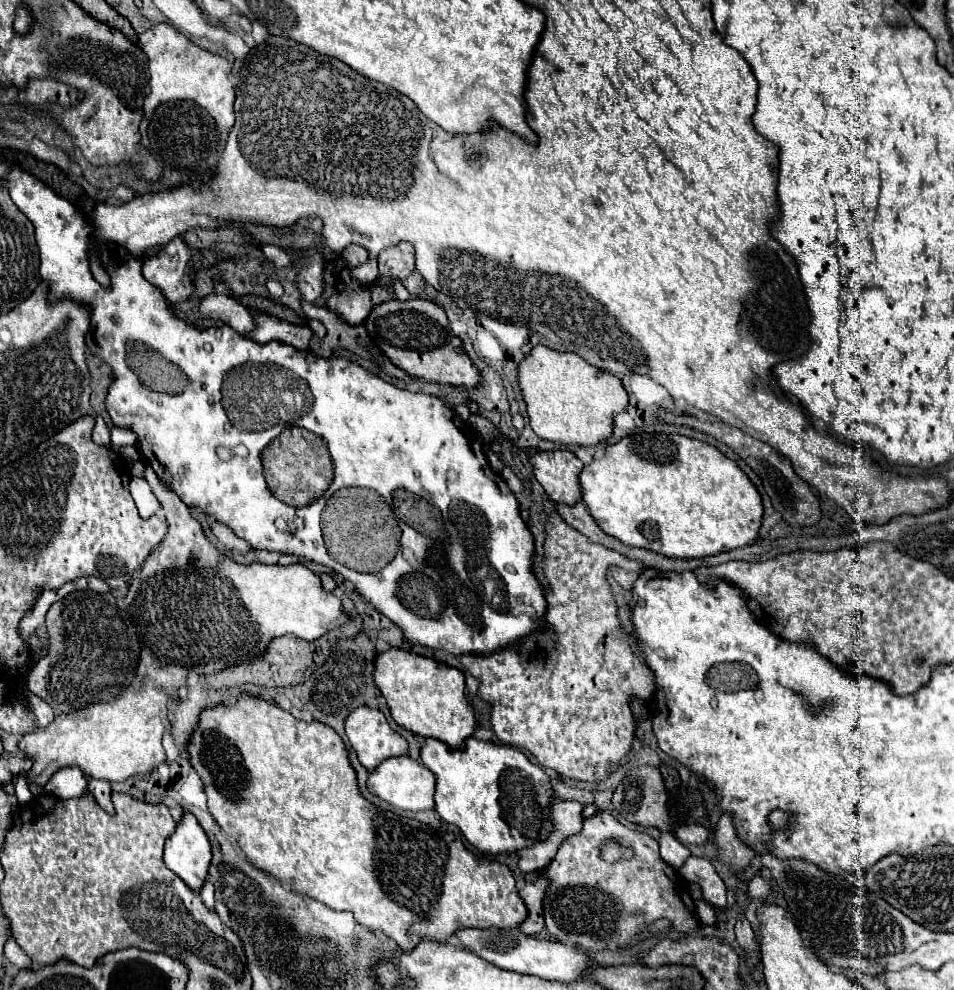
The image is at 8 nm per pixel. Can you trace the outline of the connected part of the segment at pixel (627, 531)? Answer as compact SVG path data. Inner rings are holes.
M635 434L635 436L627 436L611 446L607 446L605 454L599 458L593 458L591 464L587 464L581 474L579 474L579 484L581 484L581 498L589 510L589 514L595 518L595 522L599 524L599 528L603 532L607 532L609 536L617 538L619 542L623 542L625 546L633 546L633 548L645 548L645 550L653 550L657 554L663 554L667 558L705 558L705 556L713 556L719 552L727 552L733 548L741 548L751 544L761 528L761 518L763 518L763 504L761 504L761 496L755 490L755 486L749 482L749 478L741 472L741 468L725 458L717 448L699 442L699 440L691 440L687 436L679 436L679 434Z

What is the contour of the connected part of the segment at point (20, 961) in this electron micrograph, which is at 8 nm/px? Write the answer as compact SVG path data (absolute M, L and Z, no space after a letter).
M9 940L7 944L5 944L5 956L7 956L7 960L15 966L15 970L31 970L35 964L29 960L29 956L23 952L23 950L19 950L19 946L17 946L17 942L15 940Z

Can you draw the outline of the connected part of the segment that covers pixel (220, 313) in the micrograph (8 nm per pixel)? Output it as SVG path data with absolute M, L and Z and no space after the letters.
M211 294L211 296L201 300L199 310L201 310L201 314L205 318L221 320L221 322L225 322L227 326L231 326L233 330L237 330L243 336L255 330L255 316L253 316L253 312L247 306L243 306L241 302L233 300L233 298Z

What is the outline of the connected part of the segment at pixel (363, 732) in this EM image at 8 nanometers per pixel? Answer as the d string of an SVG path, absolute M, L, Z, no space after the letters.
M359 706L347 716L345 734L357 754L357 760L369 772L375 770L385 758L407 754L407 742L391 730L379 710L369 706Z

